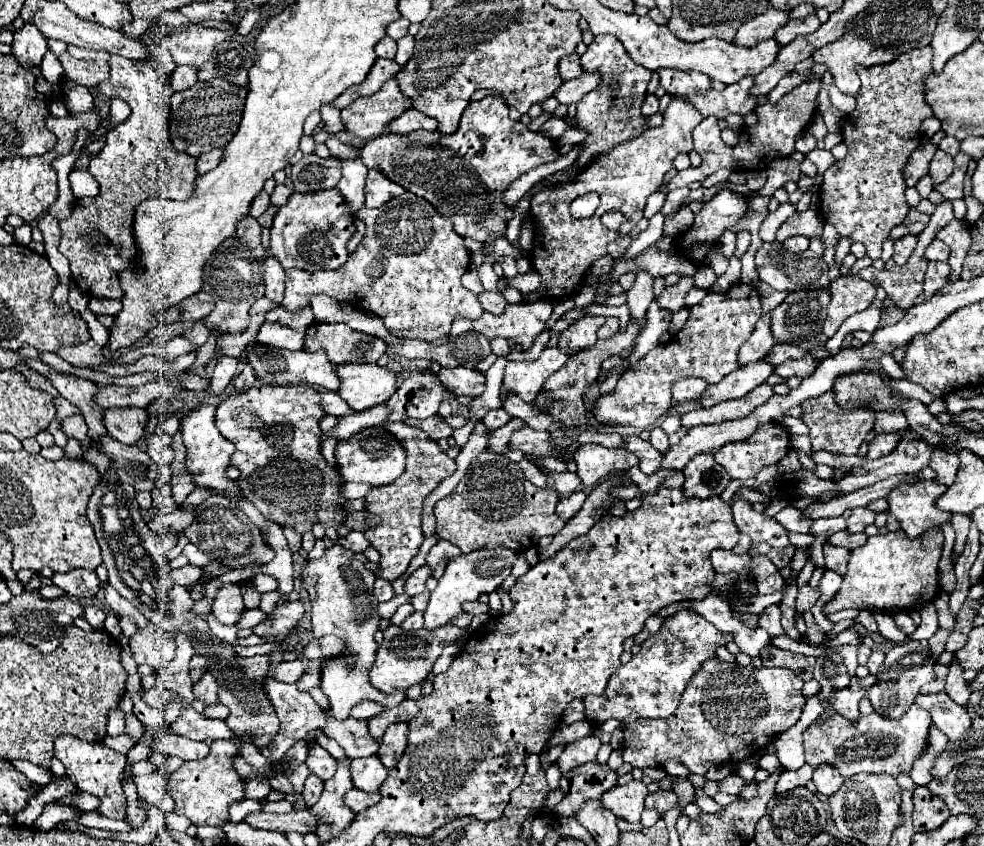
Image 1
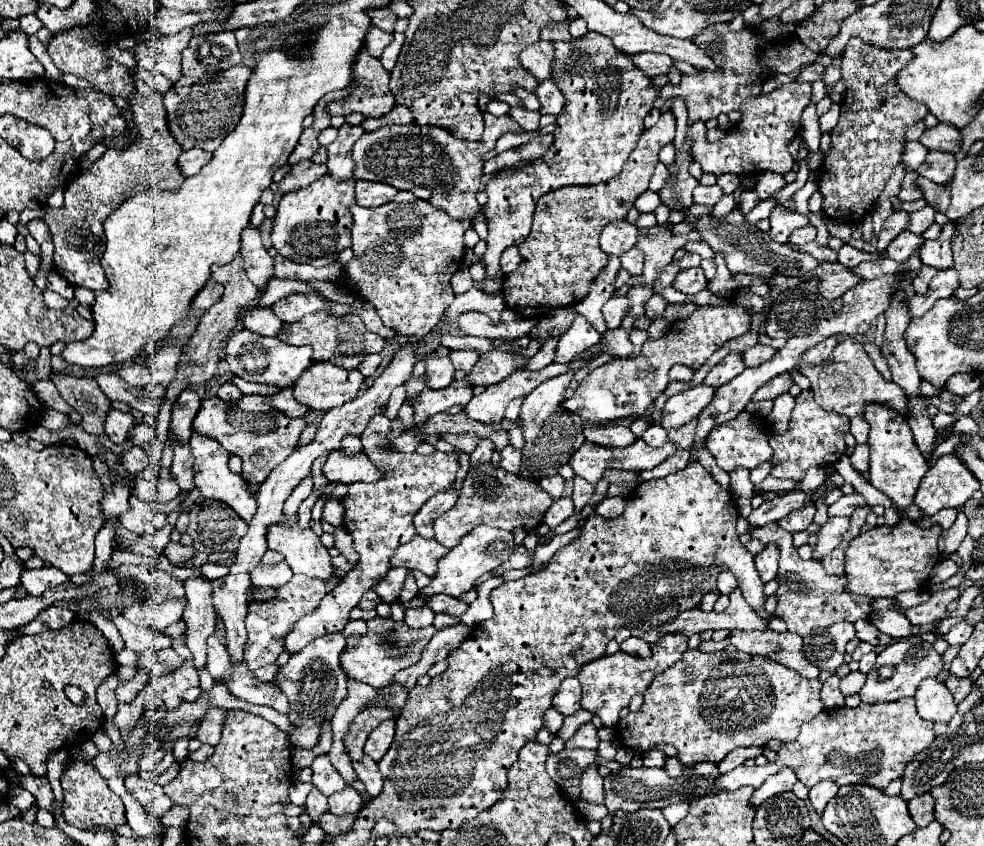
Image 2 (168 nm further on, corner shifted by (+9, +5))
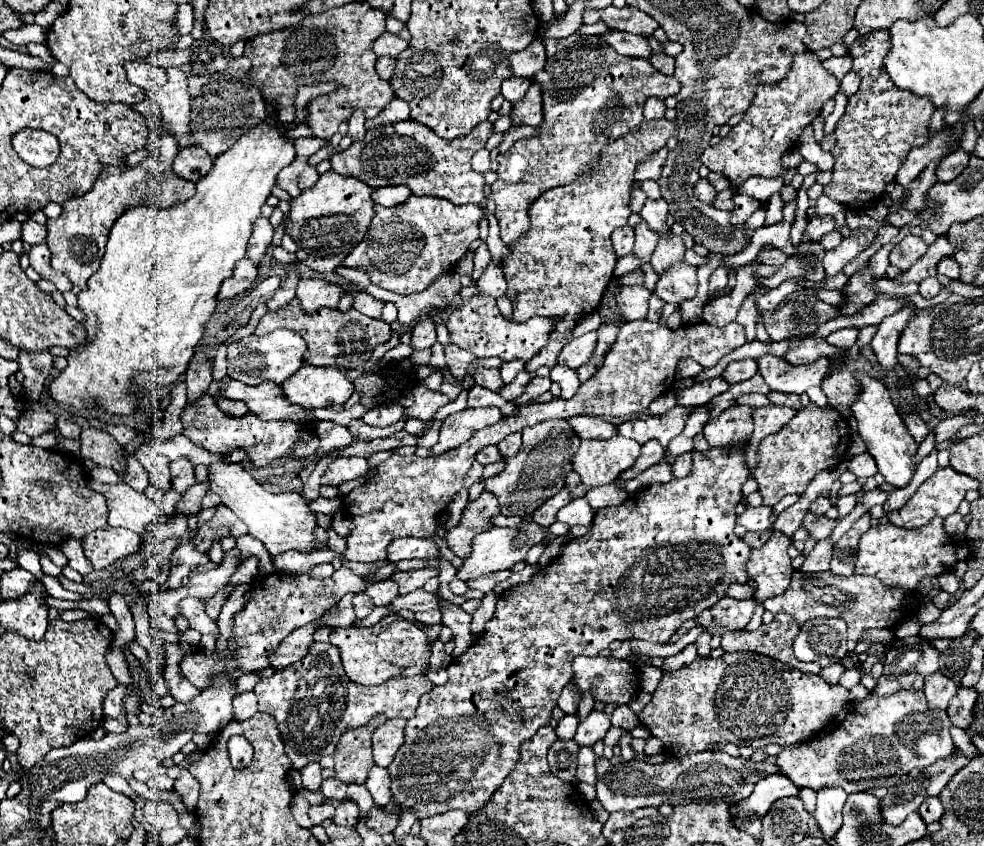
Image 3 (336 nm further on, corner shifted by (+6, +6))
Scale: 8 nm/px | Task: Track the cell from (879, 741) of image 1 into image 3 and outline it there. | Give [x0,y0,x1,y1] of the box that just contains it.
[777,690,955,794]

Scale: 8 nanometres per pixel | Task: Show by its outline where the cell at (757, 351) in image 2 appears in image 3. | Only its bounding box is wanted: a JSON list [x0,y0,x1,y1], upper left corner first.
[723,358,759,384]

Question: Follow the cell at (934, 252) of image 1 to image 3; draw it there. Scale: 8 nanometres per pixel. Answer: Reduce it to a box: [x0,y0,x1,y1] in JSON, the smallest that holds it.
[937,256,959,280]

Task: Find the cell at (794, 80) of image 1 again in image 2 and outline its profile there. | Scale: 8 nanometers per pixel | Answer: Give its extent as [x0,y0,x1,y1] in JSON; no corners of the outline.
[796,63,826,81]

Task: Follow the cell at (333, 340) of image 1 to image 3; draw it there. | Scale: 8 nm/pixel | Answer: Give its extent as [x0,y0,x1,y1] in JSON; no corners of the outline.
[255,300,391,370]

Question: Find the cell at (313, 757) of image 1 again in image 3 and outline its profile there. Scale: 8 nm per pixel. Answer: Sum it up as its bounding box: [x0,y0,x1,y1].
[321,778,347,800]

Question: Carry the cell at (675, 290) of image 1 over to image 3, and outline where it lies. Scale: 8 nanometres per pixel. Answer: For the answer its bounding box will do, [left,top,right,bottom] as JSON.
[651,234,685,276]

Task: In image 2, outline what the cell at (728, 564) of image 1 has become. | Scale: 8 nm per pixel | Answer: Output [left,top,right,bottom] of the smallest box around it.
[718,569,736,595]

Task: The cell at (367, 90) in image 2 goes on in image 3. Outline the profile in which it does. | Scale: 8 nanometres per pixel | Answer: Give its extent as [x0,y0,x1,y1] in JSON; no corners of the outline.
[245,2,395,140]

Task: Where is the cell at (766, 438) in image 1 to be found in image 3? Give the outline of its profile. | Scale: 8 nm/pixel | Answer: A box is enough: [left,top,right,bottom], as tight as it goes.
[703,406,753,448]

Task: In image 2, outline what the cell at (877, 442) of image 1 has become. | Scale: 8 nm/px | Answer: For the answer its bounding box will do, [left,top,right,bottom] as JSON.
[850,445,870,473]

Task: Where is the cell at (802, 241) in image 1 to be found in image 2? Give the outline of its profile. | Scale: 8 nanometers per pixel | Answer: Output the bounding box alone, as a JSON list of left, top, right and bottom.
[790,225,816,245]

